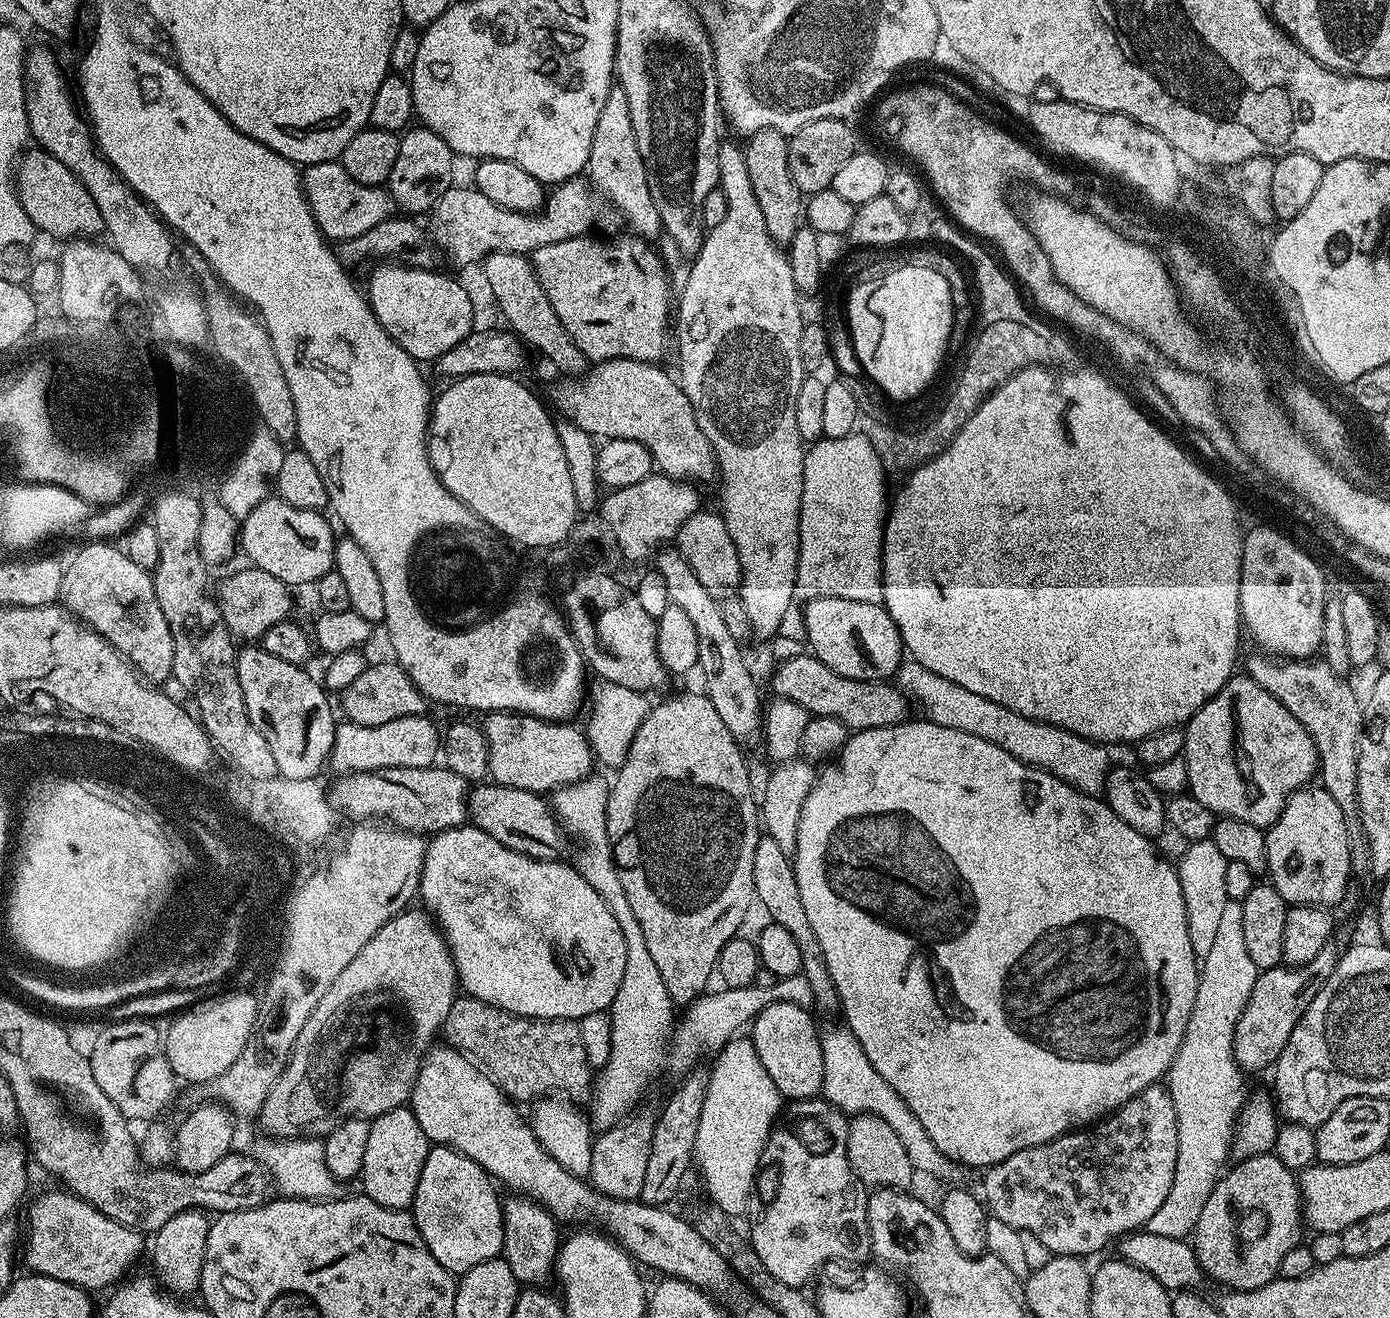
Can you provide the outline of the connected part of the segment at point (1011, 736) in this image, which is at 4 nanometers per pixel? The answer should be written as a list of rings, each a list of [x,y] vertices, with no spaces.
[[[911,658],[901,663],[894,683],[915,707],[917,704],[924,711],[921,712],[923,719],[931,720],[938,726],[950,726],[954,730],[974,734],[974,738],[982,738],[986,742],[994,742],[994,746],[1006,750],[1006,754],[1018,758],[1018,762],[1030,768],[1041,768],[1054,778],[1074,786],[1074,790],[1091,796],[1103,793],[1110,767],[1109,749],[1105,745],[1070,734],[1070,730],[1062,730],[1058,726],[1022,718],[1022,714],[1006,710],[1006,706],[998,706],[998,702],[990,702],[990,698],[982,698],[982,694],[974,694],[974,690],[966,690],[966,686],[958,686],[958,682],[950,682],[926,670]]]

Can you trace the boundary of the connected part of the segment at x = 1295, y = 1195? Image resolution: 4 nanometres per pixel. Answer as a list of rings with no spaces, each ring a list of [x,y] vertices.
[[[1275,1154],[1250,1156],[1217,1179],[1194,1233],[1201,1273],[1234,1292],[1258,1290],[1280,1275],[1282,1258],[1302,1242],[1302,1193],[1298,1176]]]

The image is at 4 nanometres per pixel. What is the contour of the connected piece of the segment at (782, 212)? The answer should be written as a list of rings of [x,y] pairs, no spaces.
[[[758,130],[747,137],[743,145],[746,170],[750,170],[750,186],[754,186],[754,198],[762,209],[766,230],[770,238],[781,246],[792,243],[794,234],[802,220],[802,193],[790,178],[790,158],[788,157],[788,136],[778,130]]]

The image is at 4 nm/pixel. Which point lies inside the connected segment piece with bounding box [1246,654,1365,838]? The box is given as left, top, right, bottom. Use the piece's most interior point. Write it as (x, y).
(1327, 706)

